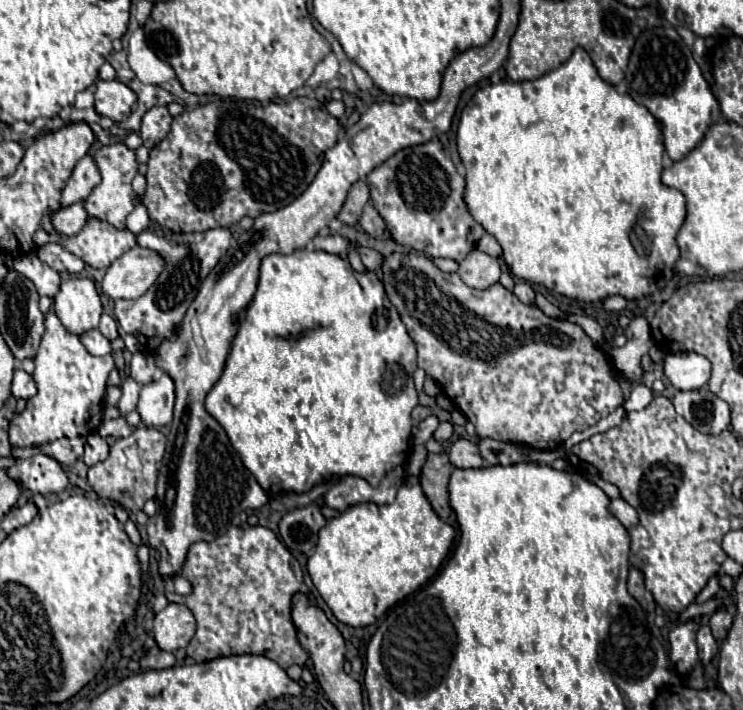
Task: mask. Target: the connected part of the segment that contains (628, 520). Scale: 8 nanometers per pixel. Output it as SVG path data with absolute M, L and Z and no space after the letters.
M615 498L615 500L609 502L609 512L611 512L625 528L637 524L637 514L635 514L635 510L633 510L625 500L621 500L621 498Z

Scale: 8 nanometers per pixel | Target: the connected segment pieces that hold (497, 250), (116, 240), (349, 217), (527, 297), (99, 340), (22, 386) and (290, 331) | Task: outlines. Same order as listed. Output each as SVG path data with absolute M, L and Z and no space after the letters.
M490 234L483 236L479 240L479 242L477 243L477 248L480 251L488 253L489 255L493 257L499 257L500 255L502 257L503 251L501 246L498 244L496 239Z
M97 218L87 220L83 230L75 238L59 238L39 230L33 240L38 246L46 243L58 243L69 252L79 256L91 268L109 268L119 254L137 246L137 236L129 230L117 230L107 222L99 222Z
M363 180L355 182L351 186L351 190L347 194L347 200L345 200L345 204L343 204L343 208L341 208L341 212L339 212L337 218L341 222L349 224L349 226L357 224L357 220L361 216L361 210L367 204L367 200L369 200L369 186Z
M517 282L513 294L515 294L523 304L535 306L535 292L533 292L533 288L531 288L527 282Z
M93 328L93 330L83 332L81 342L83 342L83 346L87 348L87 352L93 354L93 356L111 354L111 342L99 332L99 328Z
M15 370L15 376L13 376L13 396L29 400L35 394L37 394L37 386L35 386L33 378L25 370Z
M295 250L293 254L269 254L261 262L261 274L259 274L259 286L257 294L247 308L245 320L237 330L237 336L233 340L225 370L219 378L219 382L213 386L213 390L207 394L205 408L207 412L225 428L233 448L241 456L243 464L247 470L257 478L259 486L267 494L277 494L277 492L295 492L303 494L309 492L313 486L327 478L341 478L341 476L361 476L365 478L371 486L377 486L383 476L395 466L407 460L409 450L411 450L411 428L413 428L413 418L411 410L419 404L419 394L413 384L413 372L417 368L417 352L415 352L415 342L409 338L395 306L387 300L385 290L379 286L381 282L373 274L373 290L365 290L361 280L355 276L353 268L349 266L347 260L335 258L333 254L315 250Z

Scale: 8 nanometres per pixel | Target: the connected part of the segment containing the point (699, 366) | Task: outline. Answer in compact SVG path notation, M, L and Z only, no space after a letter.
M695 352L667 354L663 370L677 390L699 390L711 378L711 362Z

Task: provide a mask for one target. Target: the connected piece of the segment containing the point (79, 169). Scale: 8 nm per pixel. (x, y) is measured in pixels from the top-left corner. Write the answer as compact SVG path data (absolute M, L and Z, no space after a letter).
M91 156L81 158L61 192L61 208L67 208L77 202L85 202L97 184L99 184L99 170L93 158Z

